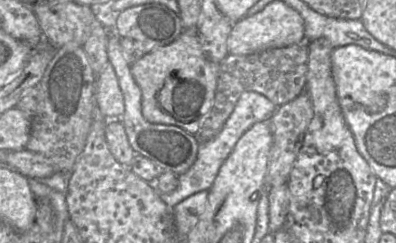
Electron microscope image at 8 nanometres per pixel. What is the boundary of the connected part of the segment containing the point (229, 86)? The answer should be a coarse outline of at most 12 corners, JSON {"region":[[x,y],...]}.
{"region":[[310,42],[219,64],[199,141],[221,132],[243,92],[277,107],[305,92]]}

